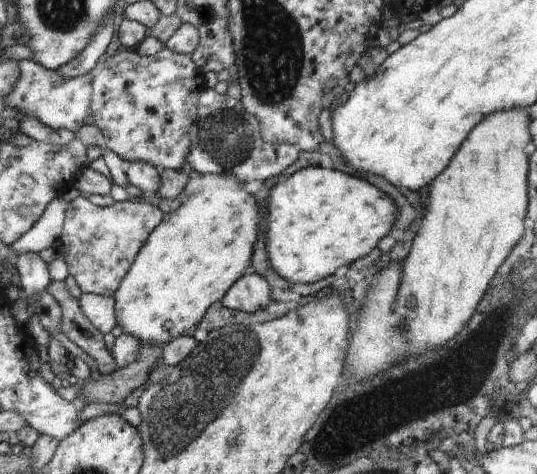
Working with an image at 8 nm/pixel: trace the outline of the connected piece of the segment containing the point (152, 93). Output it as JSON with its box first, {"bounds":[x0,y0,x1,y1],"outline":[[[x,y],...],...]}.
{"bounds":[89,47,205,170],"outline":[[[164,47],[161,51],[158,51],[152,56],[145,56],[138,54],[135,49],[121,48],[113,57],[105,59],[100,62],[99,67],[94,73],[92,79],[92,92],[90,95],[90,109],[89,113],[93,117],[94,124],[101,130],[104,135],[105,149],[111,150],[116,153],[123,161],[127,162],[143,162],[152,165],[154,168],[161,170],[181,170],[185,169],[187,165],[187,156],[191,147],[190,131],[193,124],[197,119],[197,112],[199,107],[199,96],[202,90],[205,88],[204,72],[199,69],[192,60],[190,55],[180,54],[171,51],[169,48]]]}

